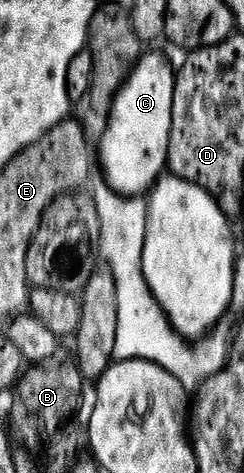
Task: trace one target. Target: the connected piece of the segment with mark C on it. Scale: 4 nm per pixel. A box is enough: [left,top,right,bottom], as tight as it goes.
[96,53,175,196]

